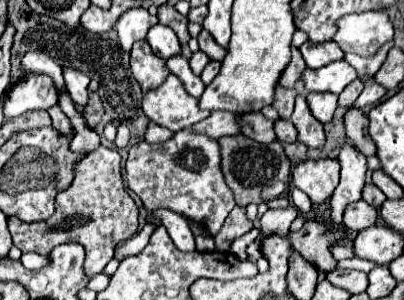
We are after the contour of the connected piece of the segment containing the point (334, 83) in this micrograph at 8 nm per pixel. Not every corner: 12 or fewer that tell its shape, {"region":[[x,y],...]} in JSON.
{"region":[[334,61],[320,69],[306,69],[298,81],[308,93],[340,95],[356,69]]}

